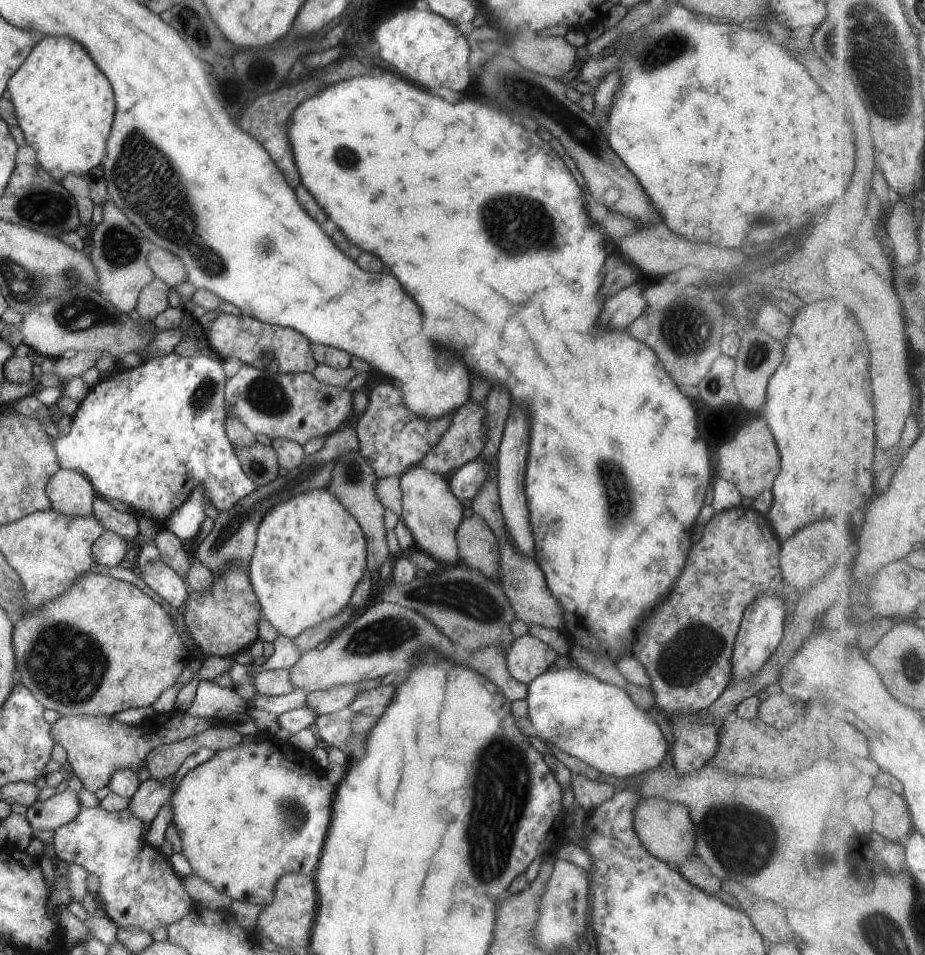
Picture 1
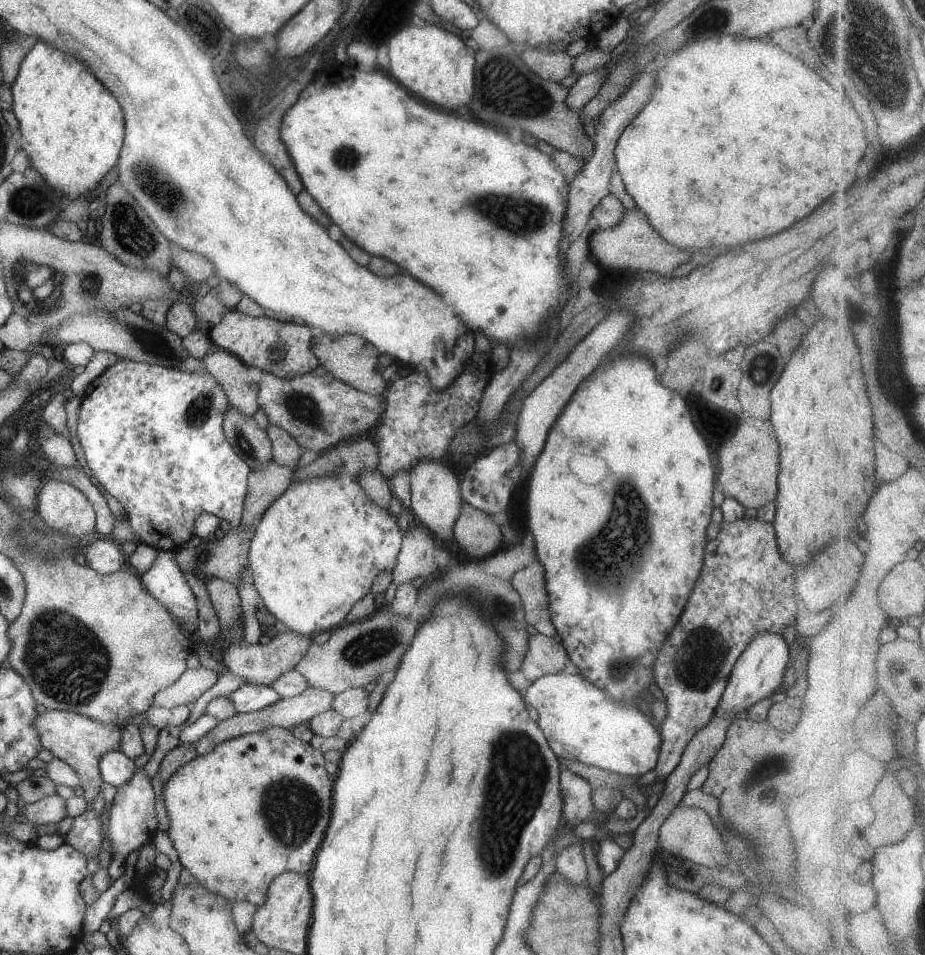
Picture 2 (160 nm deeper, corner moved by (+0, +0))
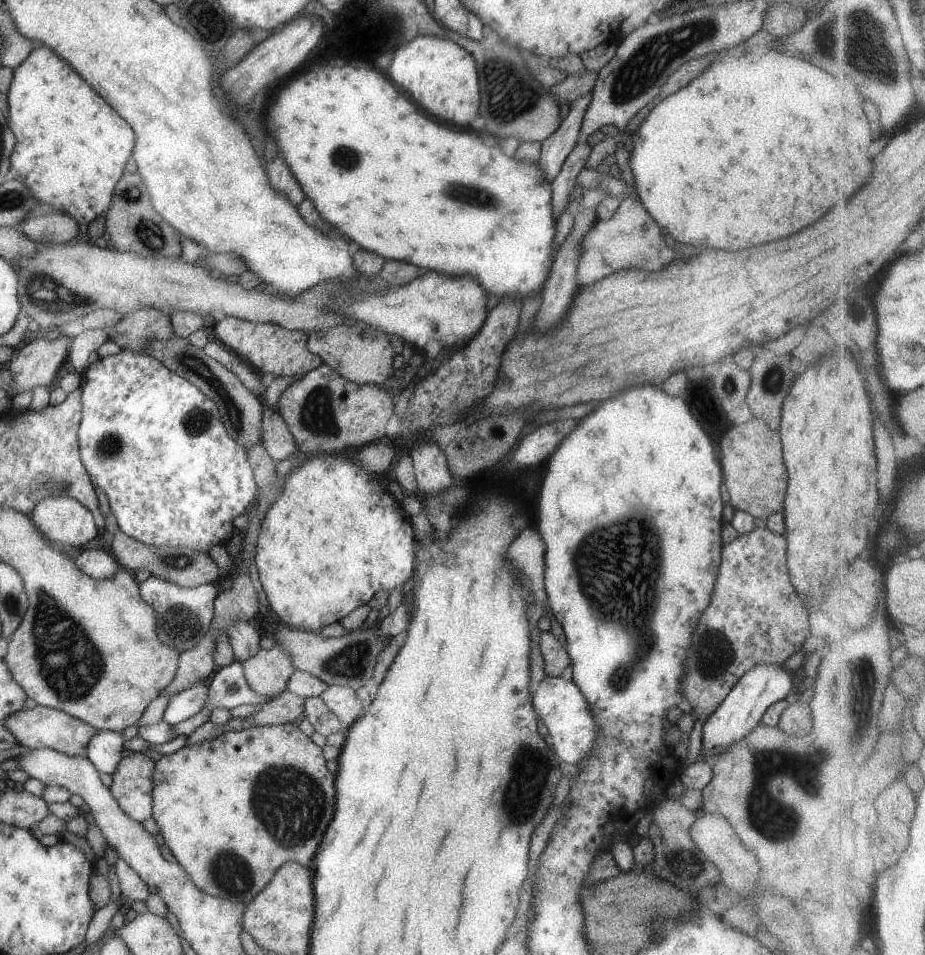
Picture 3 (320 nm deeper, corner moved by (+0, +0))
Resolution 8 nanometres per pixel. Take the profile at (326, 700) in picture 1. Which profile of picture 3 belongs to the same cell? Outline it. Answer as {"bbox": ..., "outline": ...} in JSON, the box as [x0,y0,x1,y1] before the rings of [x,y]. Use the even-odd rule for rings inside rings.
{"bbox":[244,691,304,726],"outline":[[[289,691],[280,692],[276,697],[273,697],[270,702],[267,702],[254,714],[244,718],[244,723],[248,726],[263,726],[263,725],[278,725],[283,723],[297,723],[297,719],[303,716],[303,701],[304,699],[291,694]]]}

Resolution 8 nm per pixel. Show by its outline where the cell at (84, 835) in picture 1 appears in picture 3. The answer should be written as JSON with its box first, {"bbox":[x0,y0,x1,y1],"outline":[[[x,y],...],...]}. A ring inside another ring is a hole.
{"bbox":[110,752,154,823],"outline":[[[143,752],[126,753],[110,774],[111,796],[129,818],[138,823],[152,818],[154,762]]]}

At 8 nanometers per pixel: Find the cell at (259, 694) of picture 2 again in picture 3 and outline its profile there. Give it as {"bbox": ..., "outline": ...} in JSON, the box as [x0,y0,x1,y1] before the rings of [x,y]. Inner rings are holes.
{"bbox":[172,660,268,738],"outline":[[[234,660],[231,664],[217,670],[208,685],[208,695],[201,710],[187,720],[179,721],[172,726],[172,734],[186,738],[201,726],[210,715],[211,709],[232,709],[239,705],[263,703],[268,697],[256,695],[244,679],[242,664]]]}

